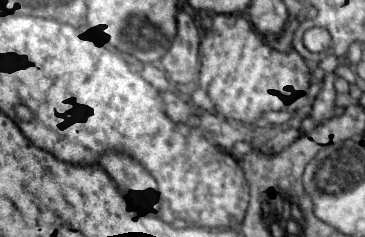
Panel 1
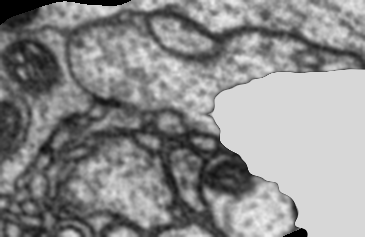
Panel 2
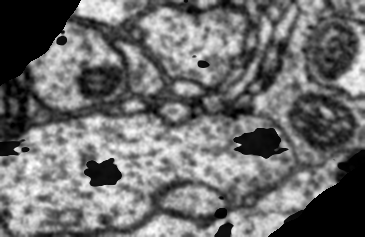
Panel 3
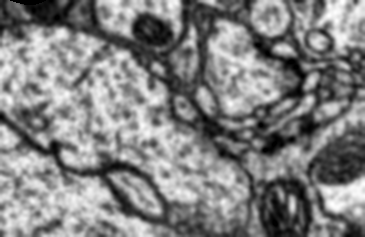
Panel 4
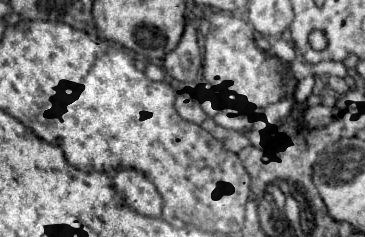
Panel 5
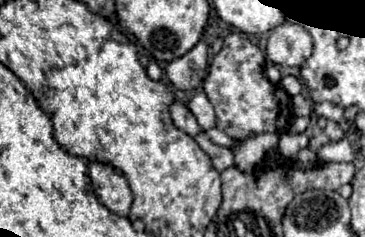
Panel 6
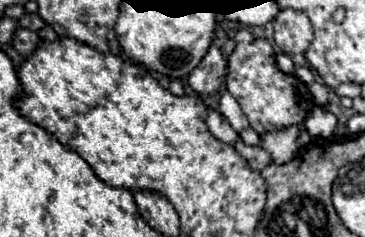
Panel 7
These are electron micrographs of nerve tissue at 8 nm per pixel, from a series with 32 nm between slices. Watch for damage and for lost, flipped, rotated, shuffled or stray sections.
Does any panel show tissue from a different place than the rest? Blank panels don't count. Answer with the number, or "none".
none

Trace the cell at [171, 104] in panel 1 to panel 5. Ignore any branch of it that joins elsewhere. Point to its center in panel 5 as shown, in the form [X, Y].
[190, 111]

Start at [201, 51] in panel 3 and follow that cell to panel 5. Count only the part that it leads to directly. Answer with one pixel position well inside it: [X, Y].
[245, 78]

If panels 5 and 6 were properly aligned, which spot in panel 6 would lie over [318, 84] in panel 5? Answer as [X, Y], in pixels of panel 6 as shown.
[314, 125]

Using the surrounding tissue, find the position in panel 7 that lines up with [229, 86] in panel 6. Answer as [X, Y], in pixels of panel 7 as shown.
[248, 80]

